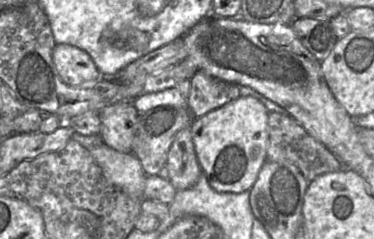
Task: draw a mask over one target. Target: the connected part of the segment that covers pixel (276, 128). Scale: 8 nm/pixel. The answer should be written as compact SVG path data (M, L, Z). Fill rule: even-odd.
M269 112L269 139L266 161L289 162L296 166L304 178L311 182L314 178L325 173L337 172L345 168L339 159L322 143L313 138L305 128L289 114Z

